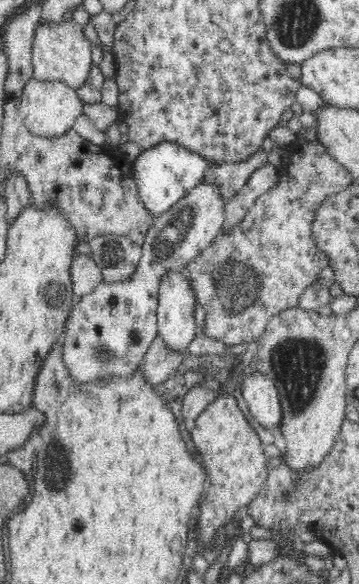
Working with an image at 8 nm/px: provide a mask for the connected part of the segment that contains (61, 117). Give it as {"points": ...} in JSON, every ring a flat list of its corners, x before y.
{"points":[[29,79,22,89,20,115,25,127,35,135,57,137,72,128,75,120,83,115,83,104,78,93,61,81]]}

